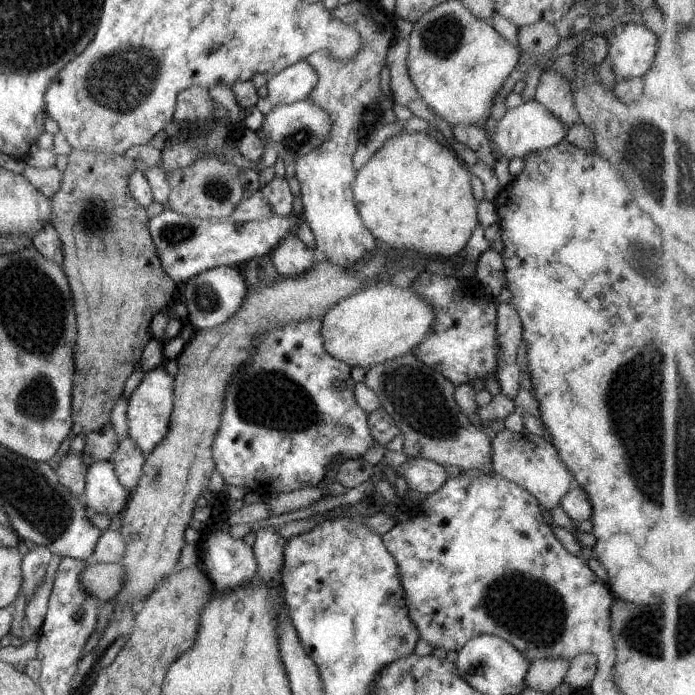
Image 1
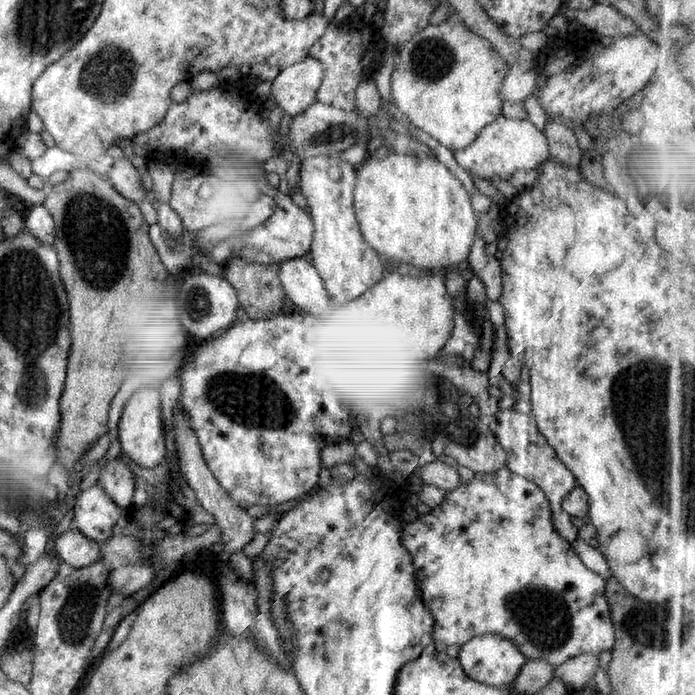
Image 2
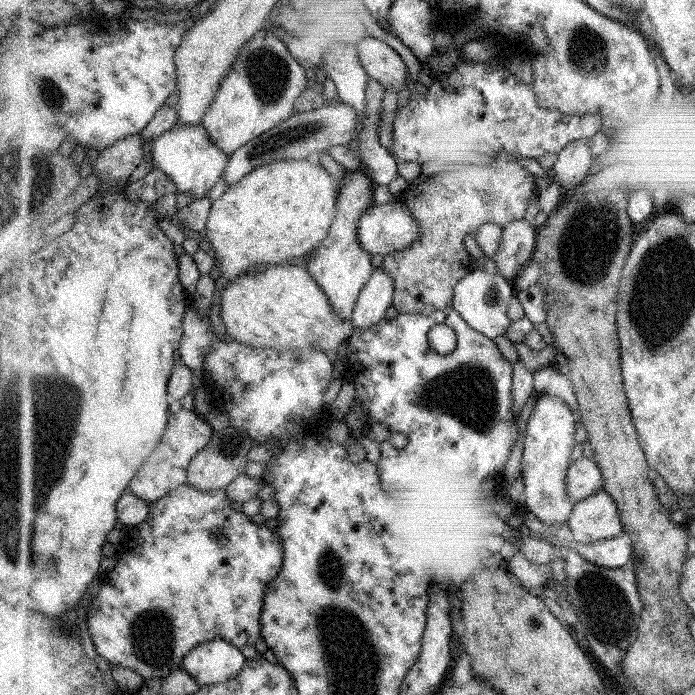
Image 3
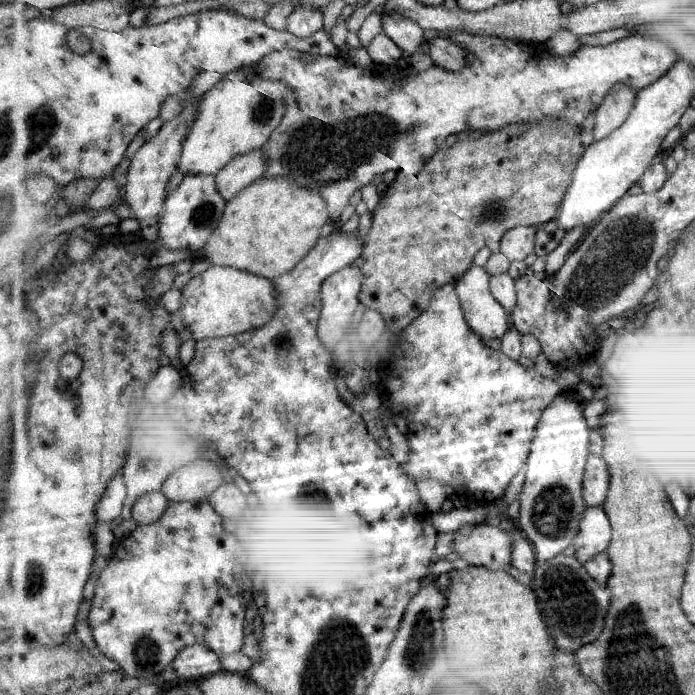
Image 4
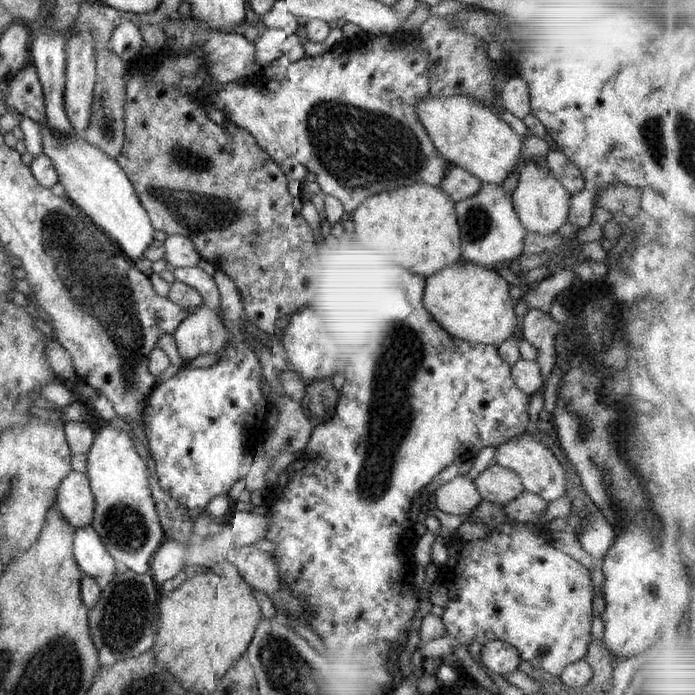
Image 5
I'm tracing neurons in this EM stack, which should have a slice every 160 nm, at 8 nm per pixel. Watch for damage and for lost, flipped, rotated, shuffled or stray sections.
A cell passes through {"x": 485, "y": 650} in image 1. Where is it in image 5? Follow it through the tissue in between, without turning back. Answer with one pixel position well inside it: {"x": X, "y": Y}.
{"x": 500, "y": 658}

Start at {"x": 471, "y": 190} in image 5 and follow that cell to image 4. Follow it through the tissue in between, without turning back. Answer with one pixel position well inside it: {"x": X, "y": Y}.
{"x": 236, "y": 174}

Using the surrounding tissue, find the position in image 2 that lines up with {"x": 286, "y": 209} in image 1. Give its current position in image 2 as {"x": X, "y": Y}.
{"x": 281, "y": 214}

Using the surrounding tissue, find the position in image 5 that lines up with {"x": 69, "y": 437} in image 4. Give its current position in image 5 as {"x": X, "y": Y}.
{"x": 619, "y": 433}

